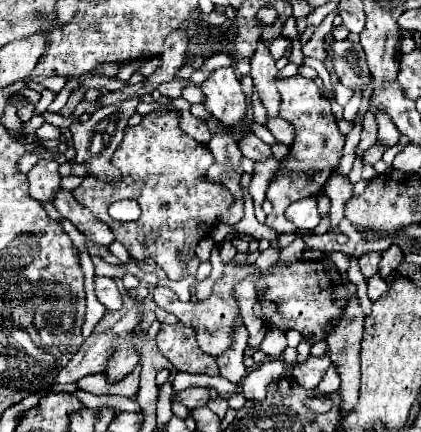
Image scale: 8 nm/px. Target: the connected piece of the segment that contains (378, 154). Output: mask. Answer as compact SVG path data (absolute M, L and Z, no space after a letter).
M374 144L374 146L370 146L370 148L364 152L364 160L370 162L370 164L376 164L376 162L382 158L384 150L386 150L386 146L382 146L382 144Z

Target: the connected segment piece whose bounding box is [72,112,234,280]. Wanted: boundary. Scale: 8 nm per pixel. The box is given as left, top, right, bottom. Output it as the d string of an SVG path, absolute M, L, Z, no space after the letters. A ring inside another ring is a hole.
M152 112L142 116L142 122L138 126L128 126L124 132L124 140L116 148L112 156L112 164L122 172L122 180L118 184L106 184L100 180L94 180L94 176L86 176L84 182L72 192L74 198L86 206L96 218L104 220L118 242L126 246L130 256L144 260L144 258L154 258L154 262L168 274L170 280L182 280L188 276L188 262L194 258L194 250L198 242L206 236L210 236L212 228L220 222L222 214L234 204L234 196L230 194L228 188L220 184L206 184L204 174L206 168L214 164L214 156L208 146L196 142L188 134L184 134L178 126L180 112ZM132 198L140 204L142 216L136 222L118 222L108 216L108 206L116 200Z

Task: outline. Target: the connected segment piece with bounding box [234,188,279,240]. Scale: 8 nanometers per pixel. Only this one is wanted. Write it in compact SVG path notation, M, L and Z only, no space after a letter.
M242 188L242 198L244 198L244 212L246 214L244 214L244 218L234 228L238 232L244 232L250 238L256 238L256 240L262 240L262 238L276 240L279 233L272 230L272 228L268 228L268 226L264 226L264 224L260 224L256 220L256 216L254 216L254 202L252 202L252 196L250 196L248 188Z

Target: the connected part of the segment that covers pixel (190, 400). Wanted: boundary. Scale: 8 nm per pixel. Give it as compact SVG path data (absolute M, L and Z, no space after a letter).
M188 388L188 390L178 392L178 396L172 396L172 400L180 400L188 408L206 406L210 400L210 388Z

